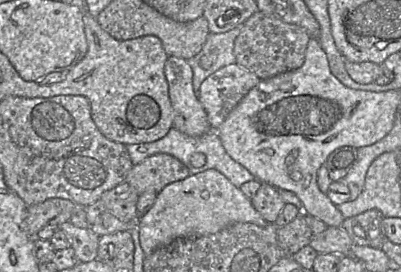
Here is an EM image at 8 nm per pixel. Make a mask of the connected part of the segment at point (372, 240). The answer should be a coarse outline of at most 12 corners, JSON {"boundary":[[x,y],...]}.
{"boundary":[[372,209],[344,219],[356,245],[381,249],[384,217]]}

